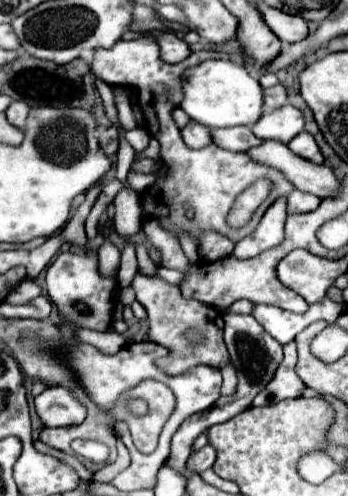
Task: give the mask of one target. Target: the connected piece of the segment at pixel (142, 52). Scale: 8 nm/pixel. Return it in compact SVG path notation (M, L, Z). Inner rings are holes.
M138 38L138 40L118 40L112 48L100 48L92 56L90 70L96 78L106 80L110 86L136 86L138 88L138 106L144 114L144 124L146 130L152 136L158 136L160 140L160 154L162 162L168 164L168 172L162 174L156 182L144 190L142 194L142 208L150 218L160 218L162 226L172 230L174 234L184 228L192 234L192 238L198 242L200 230L216 230L230 240L238 242L242 236L248 236L260 222L262 214L266 208L276 200L276 198L287 197L294 186L274 168L266 168L260 164L254 164L246 154L236 154L230 150L224 150L216 144L210 144L208 148L202 150L192 150L184 144L180 128L172 120L172 110L180 104L182 92L180 92L180 74L182 70L196 66L208 58L220 58L216 52L192 52L186 60L178 64L166 64L160 60L160 50L154 38ZM268 178L274 180L274 188L270 196L258 206L258 210L252 214L250 222L242 228L232 228L228 224L228 212L232 208L232 190L246 190L254 180ZM184 206L191 206L194 210L194 218L186 220Z

